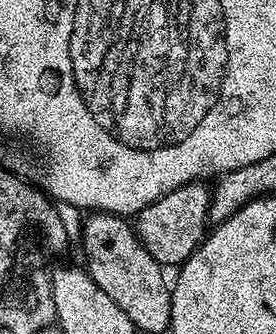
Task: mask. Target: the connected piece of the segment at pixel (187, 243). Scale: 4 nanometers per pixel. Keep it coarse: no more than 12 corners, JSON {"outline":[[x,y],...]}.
{"outline":[[206,184],[182,185],[134,218],[164,267],[195,254],[209,232]]}

